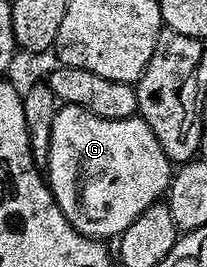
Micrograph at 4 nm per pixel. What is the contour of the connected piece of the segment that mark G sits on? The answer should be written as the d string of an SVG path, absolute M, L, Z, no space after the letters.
M67 104L61 105L57 109L54 116L54 128L50 128L50 152L46 163L46 181L48 187L52 189L52 199L58 204L58 208L62 208L66 220L70 220L70 224L79 234L101 240L109 240L108 238L112 237L115 239L123 234L126 228L130 228L130 224L134 224L134 220L138 220L138 216L142 216L142 212L146 212L146 208L150 208L150 204L161 201L167 195L173 173L174 163L166 156L166 152L162 152L162 144L158 144L158 136L154 136L154 132L150 132L150 124L146 124L144 118L133 116L122 120L110 120L81 106L69 106Z

